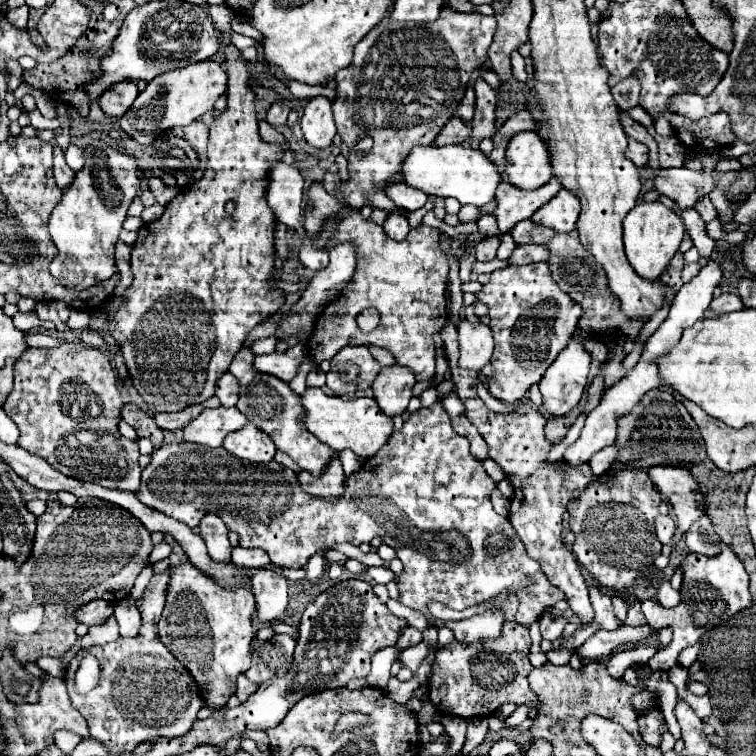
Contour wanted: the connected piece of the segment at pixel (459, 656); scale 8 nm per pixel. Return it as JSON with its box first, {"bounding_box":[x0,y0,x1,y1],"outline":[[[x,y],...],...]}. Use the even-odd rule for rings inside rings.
{"bounding_box":[428,622,536,718],"outline":[[[506,622],[502,628],[502,636],[494,642],[474,642],[474,644],[460,644],[460,642],[452,642],[450,646],[438,648],[436,652],[436,662],[432,666],[432,676],[428,680],[428,696],[434,702],[434,706],[444,712],[444,714],[454,714],[454,716],[462,716],[462,718],[470,718],[470,716],[492,716],[502,704],[528,704],[532,700],[536,700],[536,692],[528,686],[526,676],[530,674],[530,660],[528,660],[528,652],[530,652],[530,632],[528,628],[522,628],[514,622]]]}

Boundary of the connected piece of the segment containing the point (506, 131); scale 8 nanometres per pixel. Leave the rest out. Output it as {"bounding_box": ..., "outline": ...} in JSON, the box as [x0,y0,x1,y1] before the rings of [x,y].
{"bounding_box":[490,108,538,172],"outline":[[[526,108],[526,110],[516,112],[514,116],[510,116],[498,128],[498,132],[494,134],[494,150],[492,150],[490,158],[498,164],[498,168],[502,168],[502,172],[506,166],[506,146],[512,140],[512,136],[516,136],[518,132],[524,132],[524,130],[534,130],[536,126],[538,126],[538,122],[532,118],[532,112]]]}

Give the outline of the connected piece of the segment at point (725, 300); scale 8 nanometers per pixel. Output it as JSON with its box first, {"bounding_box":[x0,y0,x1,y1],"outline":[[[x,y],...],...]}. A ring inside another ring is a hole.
{"bounding_box":[708,294,744,316],"outline":[[[720,294],[718,298],[714,298],[708,306],[708,314],[710,316],[722,316],[722,314],[728,314],[728,312],[734,312],[734,310],[742,310],[744,304],[740,300],[740,296],[736,294]]]}

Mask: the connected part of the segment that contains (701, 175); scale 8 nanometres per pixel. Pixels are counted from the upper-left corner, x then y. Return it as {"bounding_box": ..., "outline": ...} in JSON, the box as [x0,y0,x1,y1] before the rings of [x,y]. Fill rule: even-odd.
{"bounding_box":[652,168,712,210],"outline":[[[660,168],[652,180],[652,188],[660,194],[676,200],[680,210],[692,208],[700,196],[706,196],[712,188],[712,176],[708,172],[696,172],[688,168]]]}

